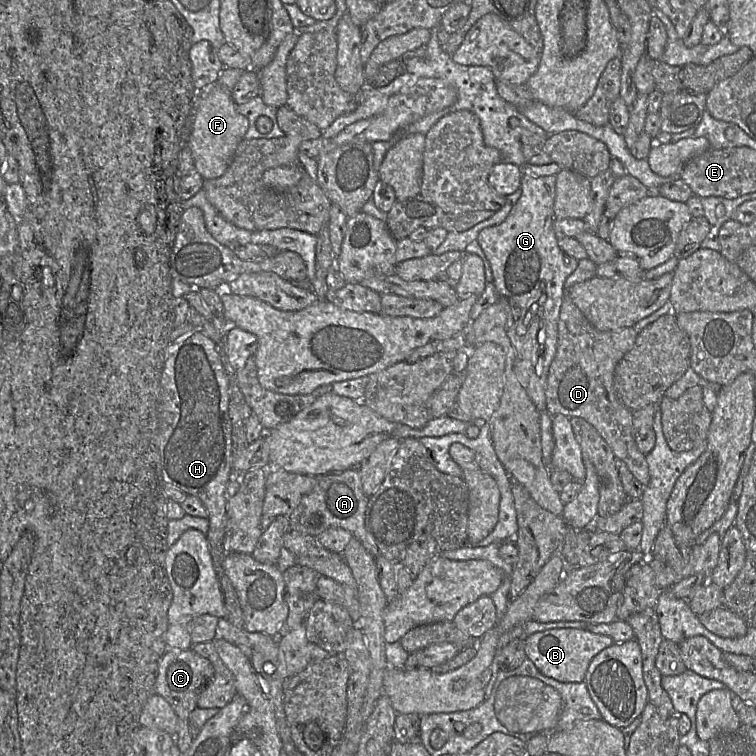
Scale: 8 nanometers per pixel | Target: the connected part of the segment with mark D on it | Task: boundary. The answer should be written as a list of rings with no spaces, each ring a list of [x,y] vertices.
[[[565,292],[558,320],[558,342],[555,357],[549,367],[545,396],[546,411],[551,415],[562,414],[569,418],[580,417],[589,422],[599,432],[612,449],[619,463],[624,463],[633,476],[643,486],[648,485],[650,475],[646,455],[637,447],[633,428],[633,411],[618,398],[614,389],[614,370],[617,363],[634,346],[638,333],[634,326],[614,331],[596,329],[571,301]]]

